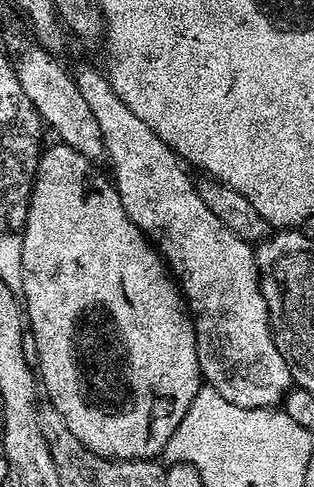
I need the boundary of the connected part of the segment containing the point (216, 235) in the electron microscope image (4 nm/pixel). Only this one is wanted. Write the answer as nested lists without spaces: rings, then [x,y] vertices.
[[[80,68],[74,72],[74,79],[78,94],[82,94],[86,106],[90,106],[90,114],[98,120],[98,130],[102,130],[104,156],[112,163],[110,179],[116,185],[116,193],[118,198],[122,198],[122,206],[130,222],[134,222],[134,226],[138,226],[152,241],[186,301],[196,330],[198,366],[203,383],[218,390],[222,397],[236,406],[271,409],[279,405],[294,381],[288,359],[278,350],[272,337],[253,245],[226,230],[226,226],[210,214],[194,180],[184,173],[185,165],[180,157],[166,146],[166,142],[162,142],[162,138],[158,138],[158,134],[154,134],[154,130],[150,130],[150,126],[146,126],[146,122],[142,122],[142,118],[134,114],[134,110],[130,110],[130,106],[126,106],[126,102],[122,102],[122,98],[118,98],[118,94],[114,94],[103,71]]]

